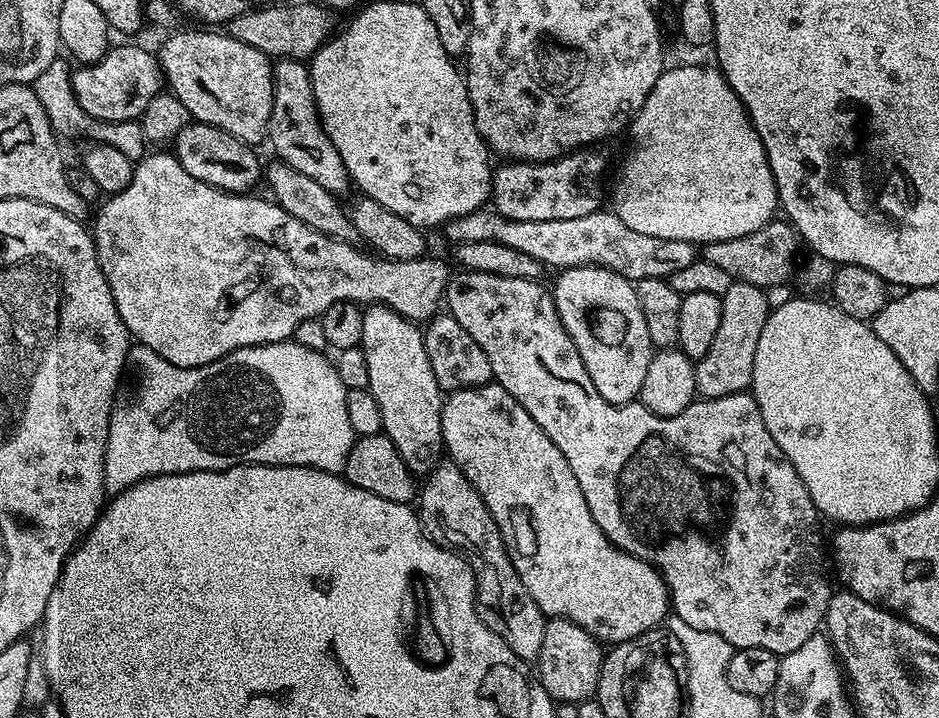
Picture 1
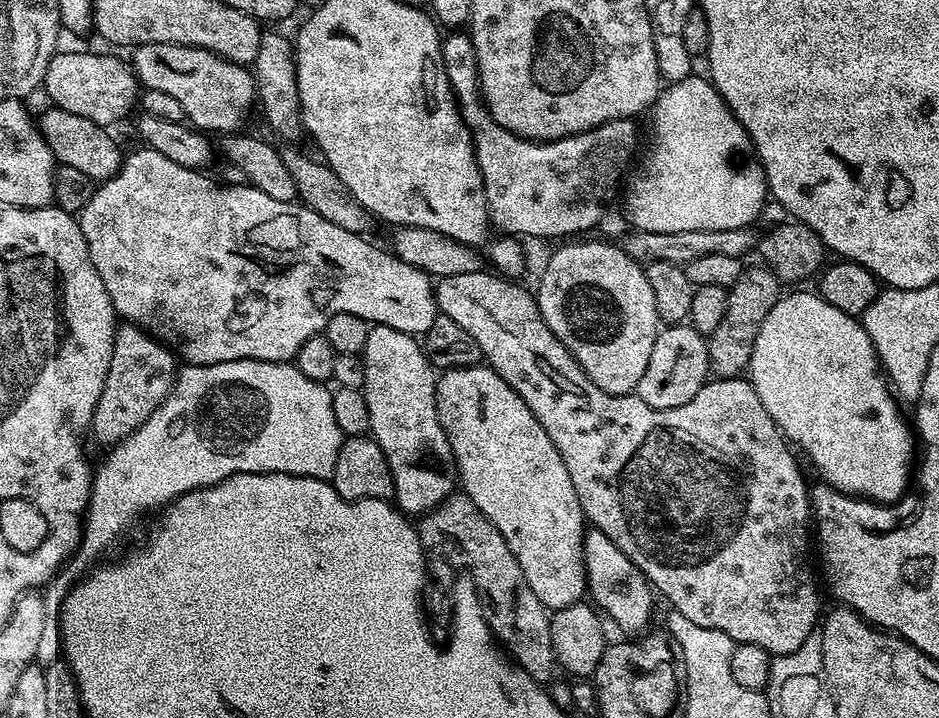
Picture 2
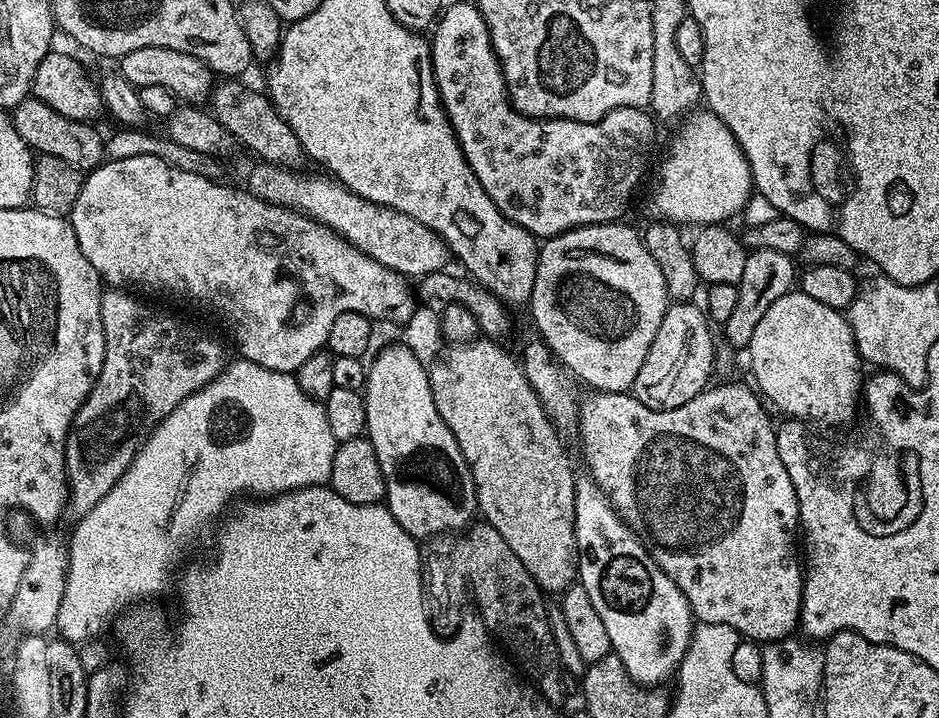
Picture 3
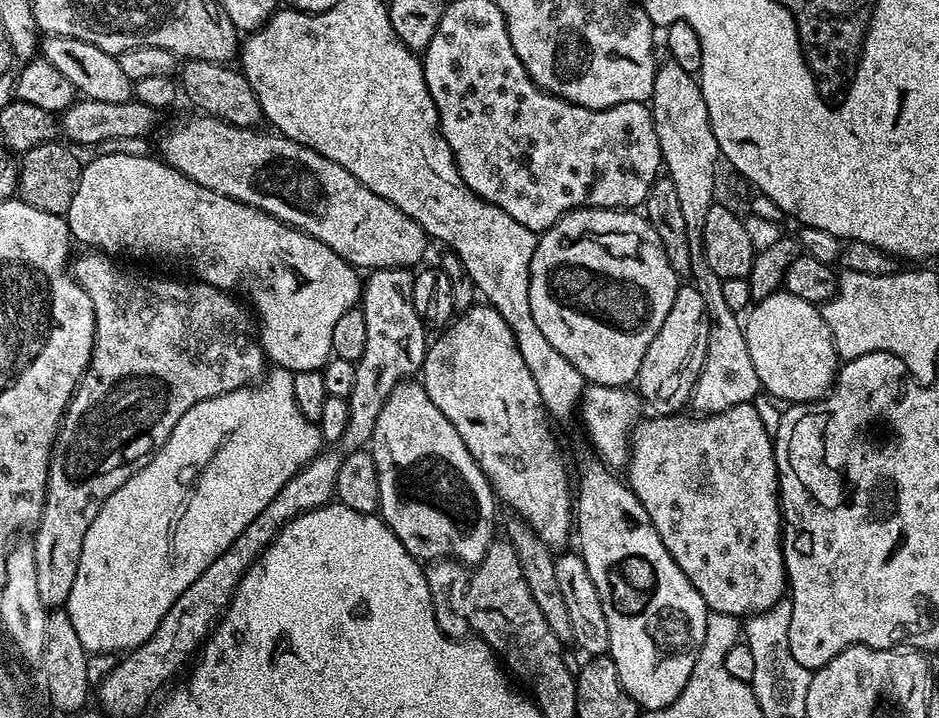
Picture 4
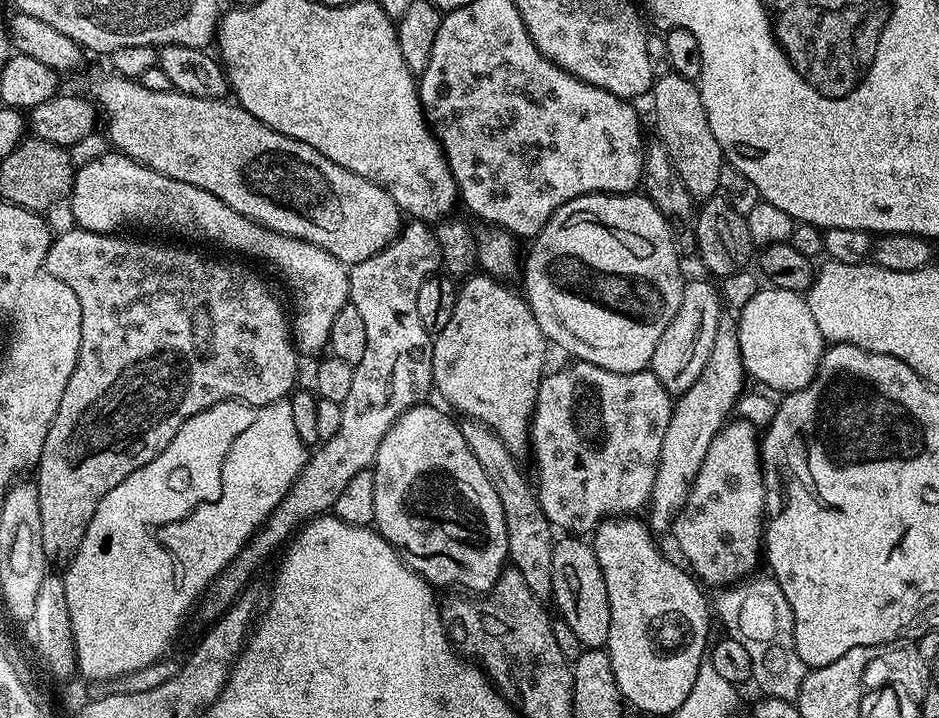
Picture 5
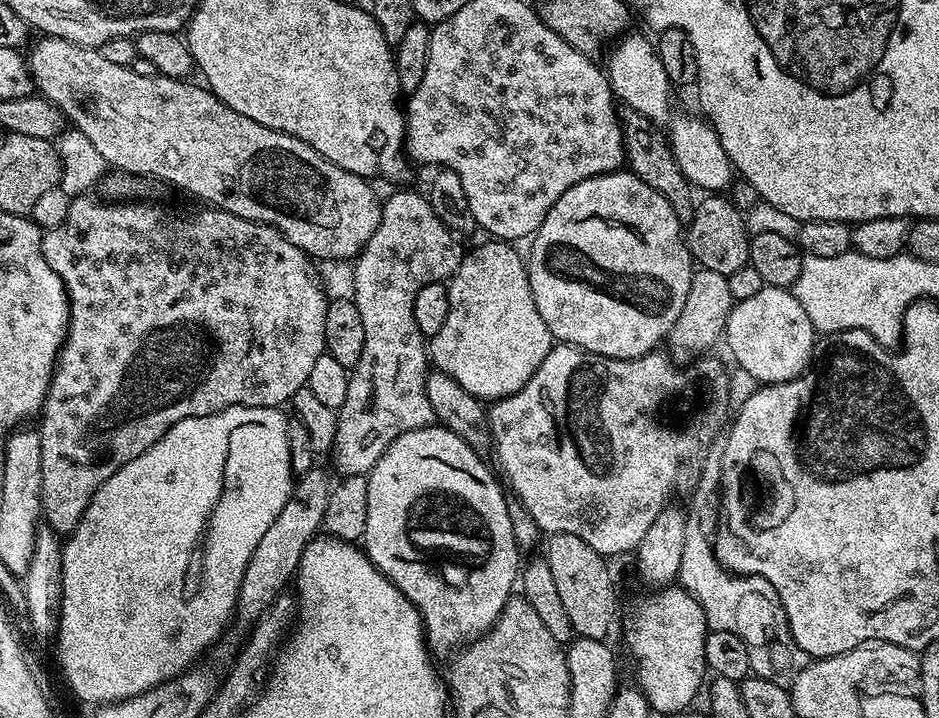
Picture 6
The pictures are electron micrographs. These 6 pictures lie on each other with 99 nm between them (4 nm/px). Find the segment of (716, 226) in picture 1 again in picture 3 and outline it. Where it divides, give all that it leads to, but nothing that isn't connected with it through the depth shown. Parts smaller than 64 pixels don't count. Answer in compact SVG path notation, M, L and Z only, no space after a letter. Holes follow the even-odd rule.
M693 111L684 117L679 128L680 133L672 140L672 156L660 164L652 208L661 221L677 226L724 224L754 196L752 171L744 151L726 124L710 111Z

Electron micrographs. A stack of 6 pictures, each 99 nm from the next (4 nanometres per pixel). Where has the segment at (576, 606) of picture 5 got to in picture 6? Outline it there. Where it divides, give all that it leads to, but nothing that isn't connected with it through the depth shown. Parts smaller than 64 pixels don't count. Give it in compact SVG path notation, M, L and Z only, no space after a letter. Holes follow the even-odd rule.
M554 532L547 540L542 556L548 561L550 574L554 574L554 583L558 595L562 597L562 607L570 618L573 633L579 638L594 638L594 642L619 645L619 640L620 643L622 640L622 616L620 620L620 600L616 597L616 584L608 569L609 561L574 534Z

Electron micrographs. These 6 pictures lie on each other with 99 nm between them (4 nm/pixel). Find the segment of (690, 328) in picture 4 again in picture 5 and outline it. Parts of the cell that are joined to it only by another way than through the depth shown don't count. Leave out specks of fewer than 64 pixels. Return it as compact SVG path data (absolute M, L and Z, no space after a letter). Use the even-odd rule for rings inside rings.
M689 279L685 283L682 306L678 306L678 314L670 318L670 326L662 330L658 346L654 346L650 371L670 394L690 390L690 386L698 382L698 374L702 374L706 358L710 358L710 349L714 346L714 334L718 330L718 322L722 315L722 301L719 287L711 279L708 280Z

